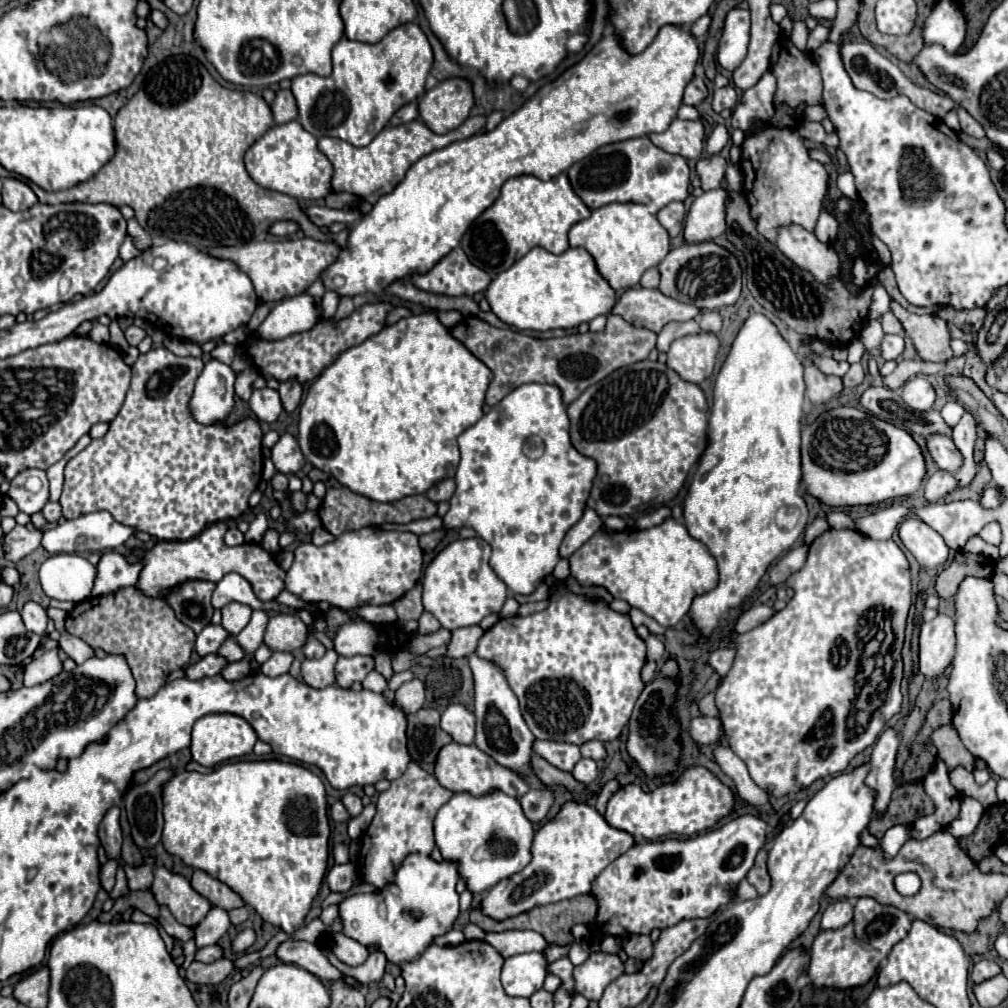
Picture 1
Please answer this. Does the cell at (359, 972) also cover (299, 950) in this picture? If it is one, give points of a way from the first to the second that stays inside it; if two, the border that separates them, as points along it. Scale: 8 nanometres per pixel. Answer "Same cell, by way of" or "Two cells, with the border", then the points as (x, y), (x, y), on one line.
Two cells, with the border (321, 945), (321, 949), (330, 963), (341, 973), (356, 979), (363, 989)

